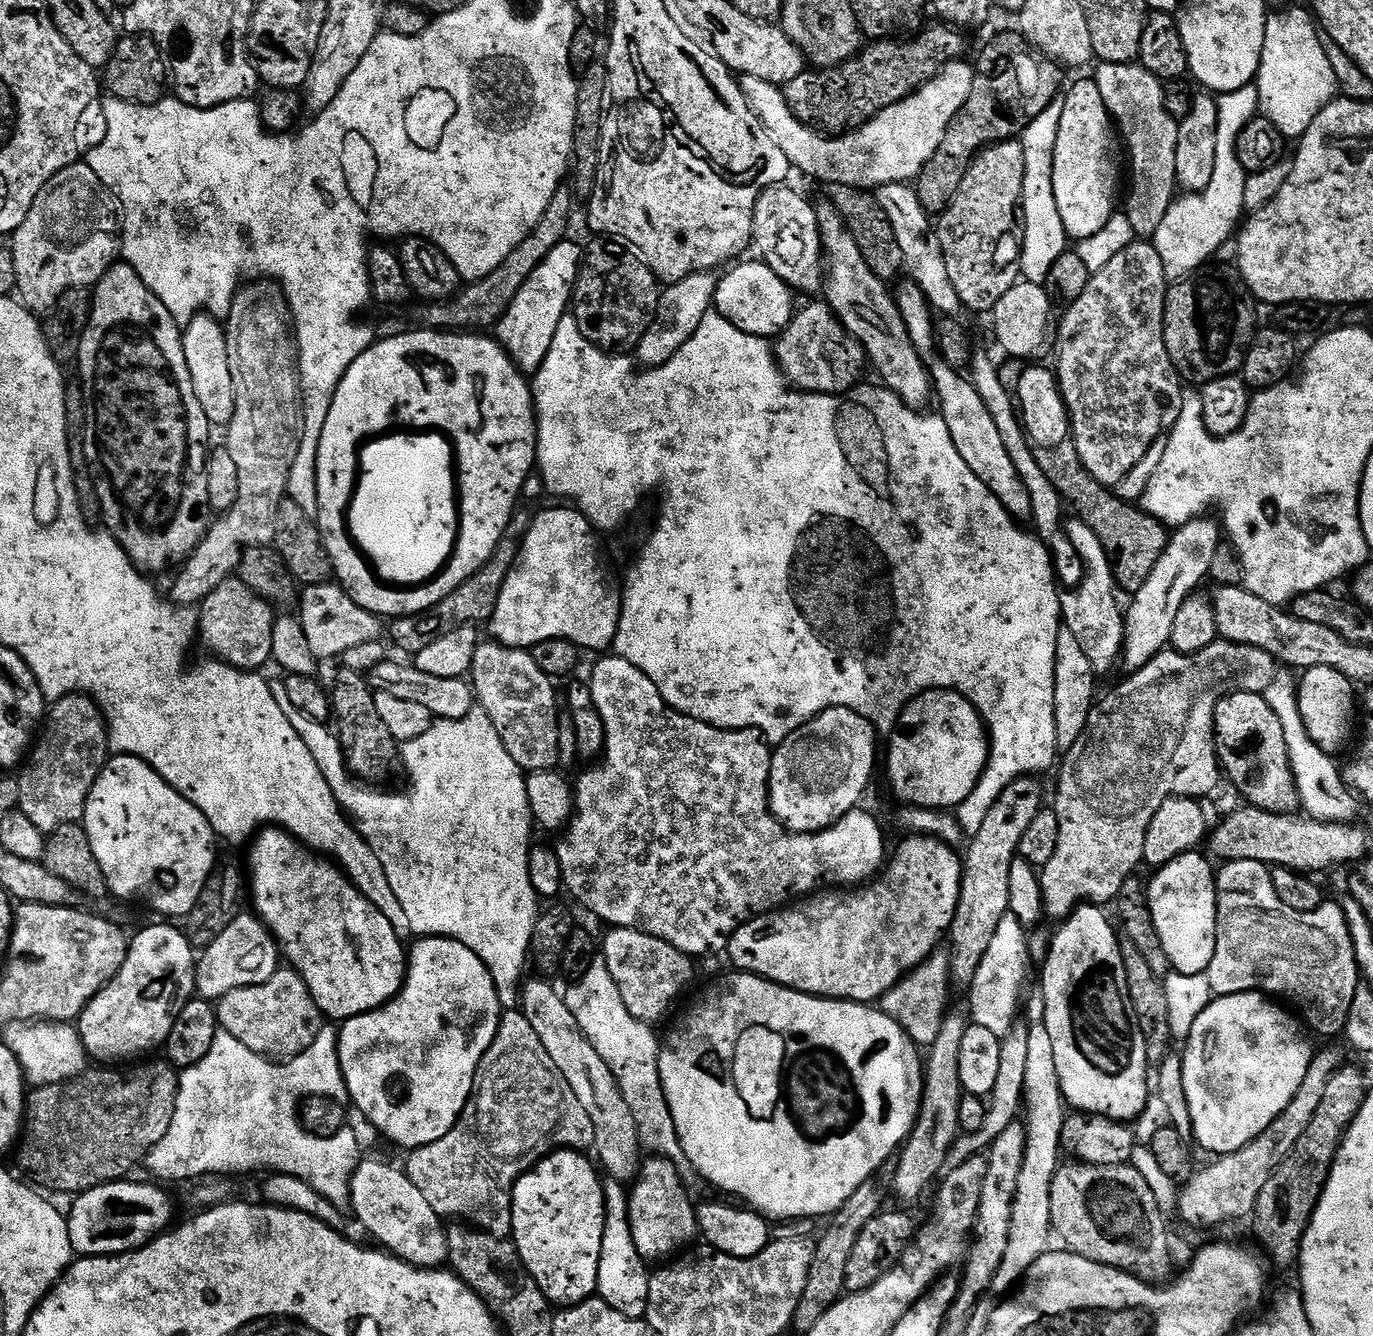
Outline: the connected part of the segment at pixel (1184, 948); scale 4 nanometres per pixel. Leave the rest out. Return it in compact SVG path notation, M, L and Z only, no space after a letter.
M1193 850L1174 858L1146 884L1154 930L1162 938L1171 971L1182 974L1207 973L1216 949L1216 872L1208 865L1209 857L1200 854Z

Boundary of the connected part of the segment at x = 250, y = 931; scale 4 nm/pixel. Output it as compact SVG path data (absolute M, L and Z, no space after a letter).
M255 914L237 915L236 920L230 922L230 926L226 926L226 930L222 930L222 934L218 934L218 938L214 938L214 942L210 942L210 946L199 953L195 961L195 995L202 1000L218 1002L226 994L230 994L230 990L242 990L246 986L258 986L266 982L278 971L281 964L282 953L278 947L278 941L272 935L272 931L260 921L259 916Z

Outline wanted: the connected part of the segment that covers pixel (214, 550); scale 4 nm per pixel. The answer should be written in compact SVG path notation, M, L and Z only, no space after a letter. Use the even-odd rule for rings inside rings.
M268 278L248 282L241 287L232 299L232 309L226 317L226 335L228 338L228 361L230 378L234 378L234 418L226 426L230 458L234 458L234 467L238 469L238 502L232 509L223 513L220 520L211 525L204 541L184 561L175 573L171 599L180 606L196 606L205 600L224 580L229 579L239 569L240 559L245 548L268 546L275 541L278 526L278 510L288 495L287 480L290 470L303 441L303 406L300 377L297 369L298 345L296 329L292 318L292 308L284 297L284 289L279 283Z

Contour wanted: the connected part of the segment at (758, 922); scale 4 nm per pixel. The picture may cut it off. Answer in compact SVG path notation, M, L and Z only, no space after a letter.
M923 834L909 835L909 840L896 852L896 857L887 861L882 874L877 875L867 886L857 887L855 890L824 890L813 894L791 907L785 906L775 912L766 912L762 916L754 916L747 920L728 940L726 956L732 959L733 969L750 976L760 976L763 980L773 980L783 988L793 988L796 992L806 992L810 996L823 996L830 1000L851 1000L853 1004L871 1005L879 1001L881 996L889 992L899 980L903 980L908 973L918 967L922 961L928 959L933 952L941 947L940 939L945 939L946 933L951 929L952 919L960 901L960 883L964 877L964 865L961 853L953 845L937 840L935 836Z

